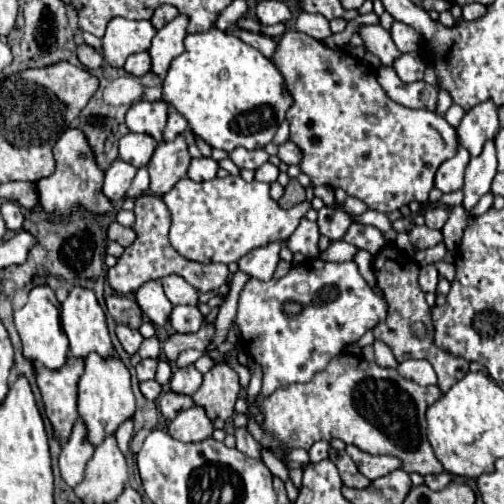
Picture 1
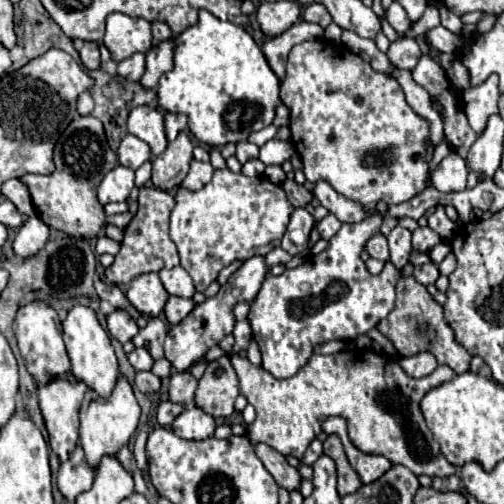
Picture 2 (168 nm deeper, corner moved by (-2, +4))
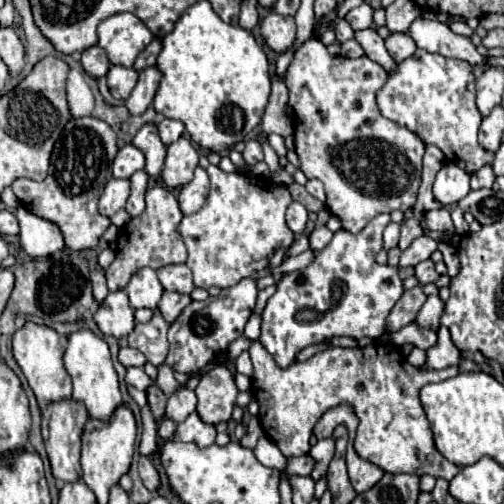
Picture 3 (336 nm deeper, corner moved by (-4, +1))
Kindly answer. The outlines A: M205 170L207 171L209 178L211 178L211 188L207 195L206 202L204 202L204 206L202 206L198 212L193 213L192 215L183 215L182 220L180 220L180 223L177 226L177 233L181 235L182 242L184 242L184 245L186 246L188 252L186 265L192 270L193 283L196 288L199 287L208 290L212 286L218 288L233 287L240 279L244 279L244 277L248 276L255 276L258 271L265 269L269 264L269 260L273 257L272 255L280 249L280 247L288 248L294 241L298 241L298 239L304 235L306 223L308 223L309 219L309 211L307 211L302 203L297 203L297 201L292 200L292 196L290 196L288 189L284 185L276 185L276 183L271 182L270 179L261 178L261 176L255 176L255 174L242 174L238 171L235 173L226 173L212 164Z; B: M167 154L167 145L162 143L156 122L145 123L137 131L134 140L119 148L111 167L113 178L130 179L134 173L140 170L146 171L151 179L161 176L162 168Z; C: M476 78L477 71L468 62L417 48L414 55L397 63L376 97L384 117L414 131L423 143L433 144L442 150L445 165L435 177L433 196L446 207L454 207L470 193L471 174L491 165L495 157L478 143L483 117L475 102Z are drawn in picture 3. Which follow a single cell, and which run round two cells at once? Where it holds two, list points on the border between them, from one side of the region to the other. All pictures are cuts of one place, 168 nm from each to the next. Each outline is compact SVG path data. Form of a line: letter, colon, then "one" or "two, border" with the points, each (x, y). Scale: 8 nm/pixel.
A: two, border (293, 202), (286, 208), (284, 217), (285, 223), (295, 240)
B: two, border (130, 142), (143, 154), (144, 169)
C: two, border (445, 162), (455, 161), (470, 174)

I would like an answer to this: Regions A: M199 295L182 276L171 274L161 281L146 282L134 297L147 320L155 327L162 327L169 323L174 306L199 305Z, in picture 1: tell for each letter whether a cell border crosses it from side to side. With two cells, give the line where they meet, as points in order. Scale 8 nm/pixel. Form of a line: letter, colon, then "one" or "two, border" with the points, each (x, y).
A: two, border (161, 281), (163, 292), (174, 305)

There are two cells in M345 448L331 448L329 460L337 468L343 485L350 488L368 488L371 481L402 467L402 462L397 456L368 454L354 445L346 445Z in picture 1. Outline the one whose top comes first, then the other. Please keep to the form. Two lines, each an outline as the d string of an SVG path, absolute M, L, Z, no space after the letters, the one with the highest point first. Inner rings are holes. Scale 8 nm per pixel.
M346 445L345 448L346 453L356 463L358 471L371 481L402 467L402 462L397 456L368 454L354 445Z
M331 448L329 450L329 460L337 468L343 485L356 489L364 489L370 486L371 480L368 480L366 476L363 476L358 471L356 463L352 461L351 456L345 450L334 450L334 448Z

